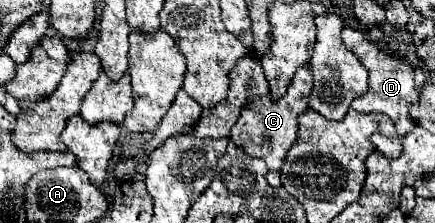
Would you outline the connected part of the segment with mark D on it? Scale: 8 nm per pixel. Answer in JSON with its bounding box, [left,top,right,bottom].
[343,27,419,157]

